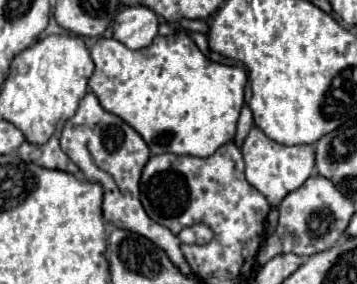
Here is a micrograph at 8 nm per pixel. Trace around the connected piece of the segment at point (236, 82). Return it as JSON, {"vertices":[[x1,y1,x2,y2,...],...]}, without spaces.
{"vertices":[[183,34,177,36,157,36,151,46,141,50,129,50,115,38,99,38,91,48,91,58,95,62,95,72,89,78,91,92,99,98,101,106,123,118,133,126,139,136,147,142,151,154,189,154,207,158,219,146,235,140,237,118,245,102,245,82,247,74,237,66,225,66,207,60,195,42]]}

